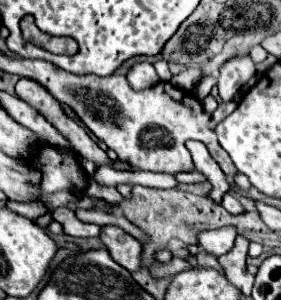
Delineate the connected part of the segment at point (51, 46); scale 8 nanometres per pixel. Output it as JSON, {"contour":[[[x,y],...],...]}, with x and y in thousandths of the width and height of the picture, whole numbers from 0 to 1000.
{"contour":[[[121,83],[121,143],[135,157],[157,157],[178,177],[206,177],[206,183],[263,183],[278,170],[278,143],[249,123],[192,123],[171,110],[149,110],[128,83]]]}

